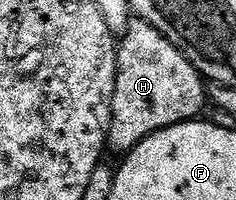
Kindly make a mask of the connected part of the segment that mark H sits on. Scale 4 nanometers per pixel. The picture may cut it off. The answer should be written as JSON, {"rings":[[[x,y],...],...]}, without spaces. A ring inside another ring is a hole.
{"rings":[[[131,20],[117,51],[116,91],[112,99],[110,134],[106,140],[111,154],[130,154],[148,135],[173,125],[193,122],[198,109],[208,105],[208,85],[193,60],[146,21]]]}

